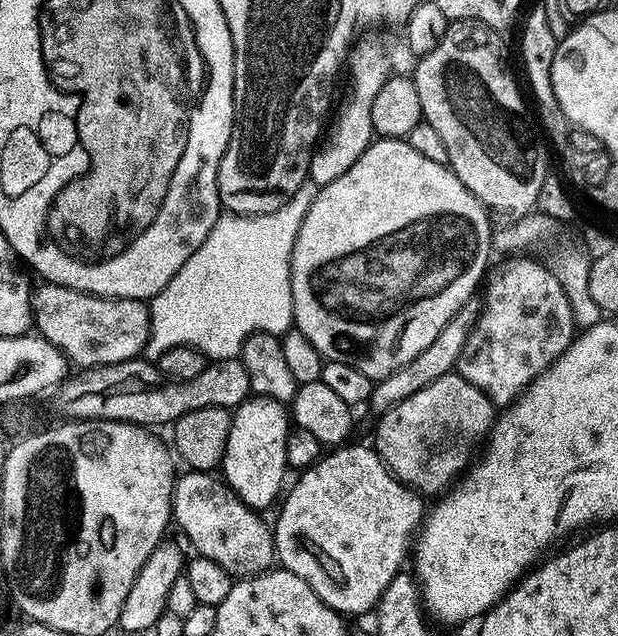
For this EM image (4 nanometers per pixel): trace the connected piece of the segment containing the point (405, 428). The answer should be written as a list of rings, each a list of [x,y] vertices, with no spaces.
[[[453,372],[434,380],[434,384],[426,384],[422,392],[414,392],[414,396],[383,411],[379,417],[376,442],[374,441],[376,453],[398,481],[405,486],[411,486],[421,495],[429,496],[428,494],[436,494],[439,490],[446,489],[452,481],[455,483],[469,469],[470,463],[477,457],[476,449],[480,445],[481,449],[493,432],[498,410],[474,384],[461,378],[459,373]]]

